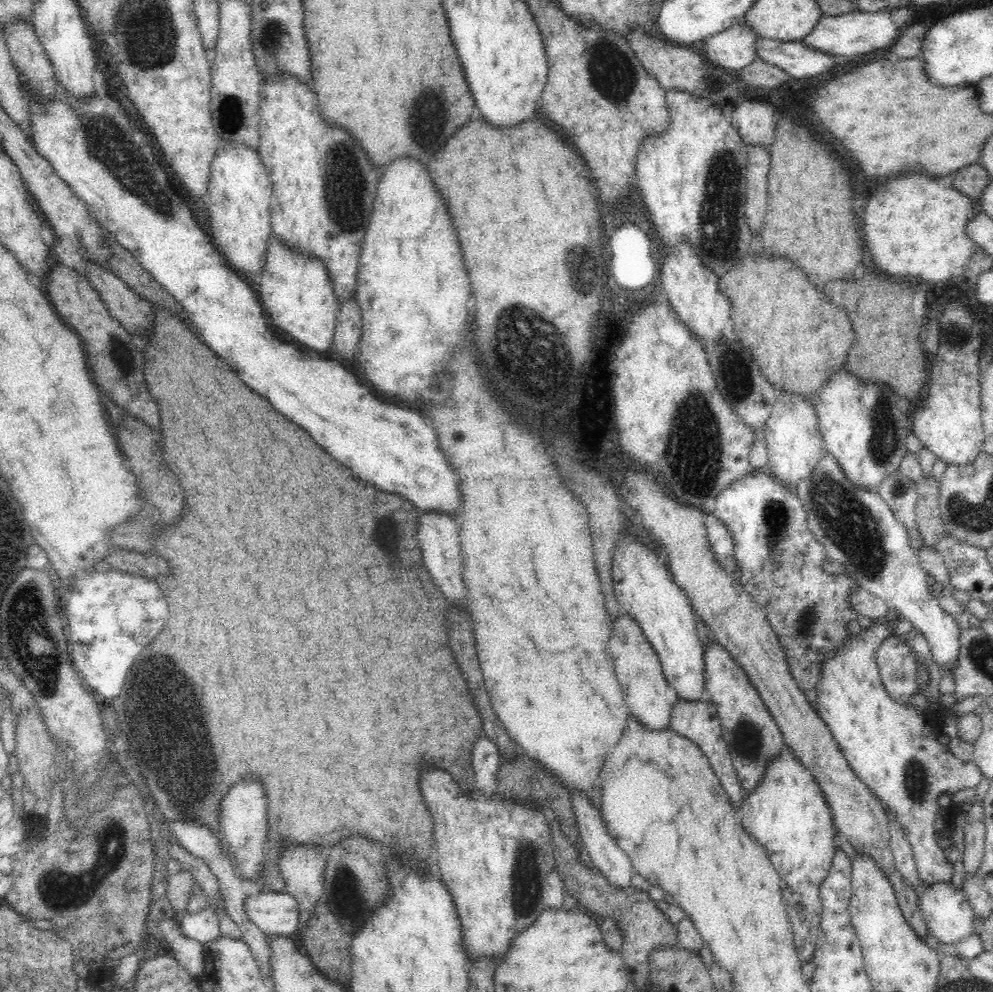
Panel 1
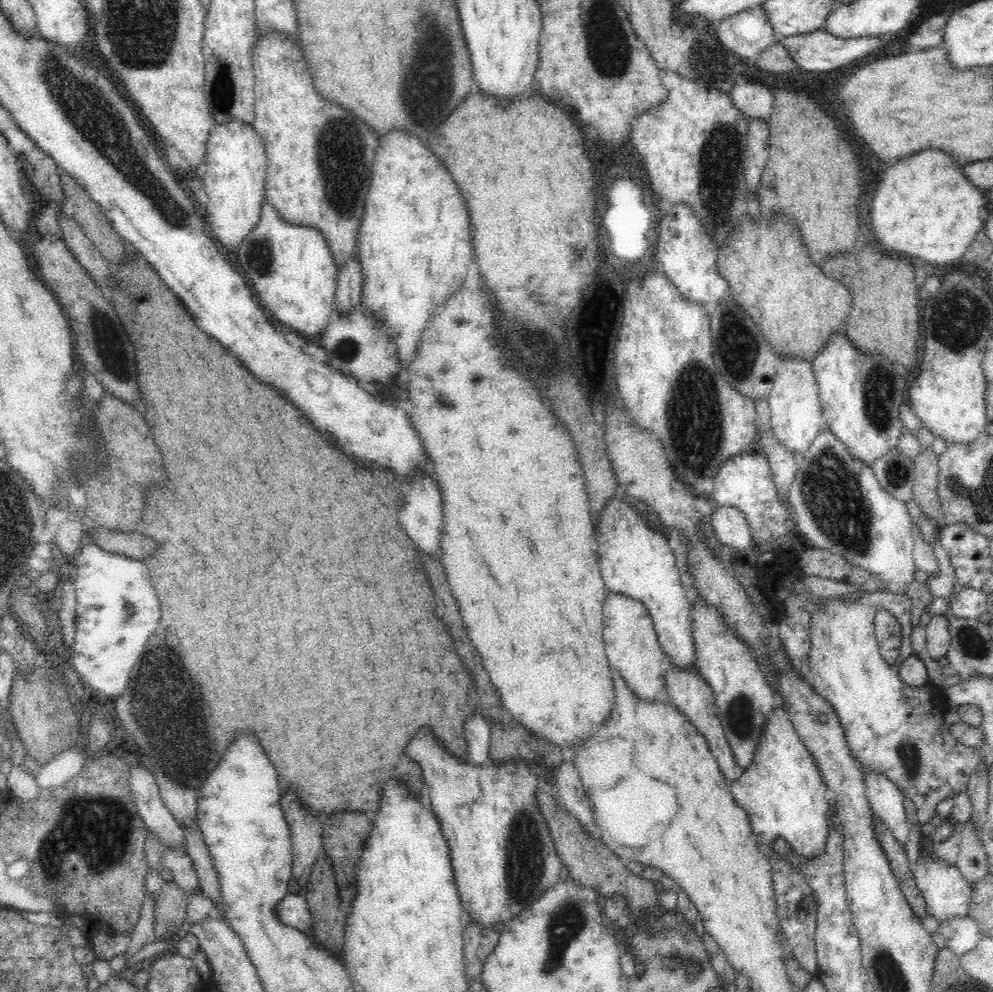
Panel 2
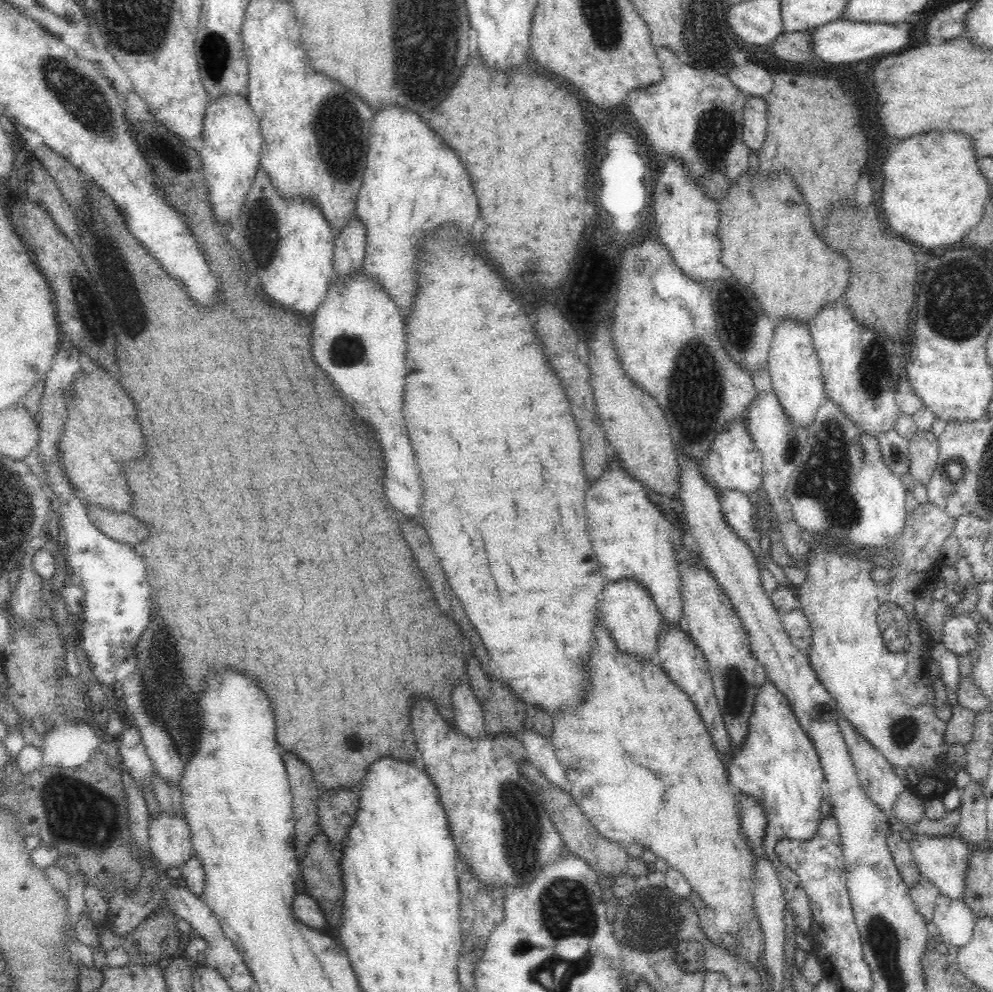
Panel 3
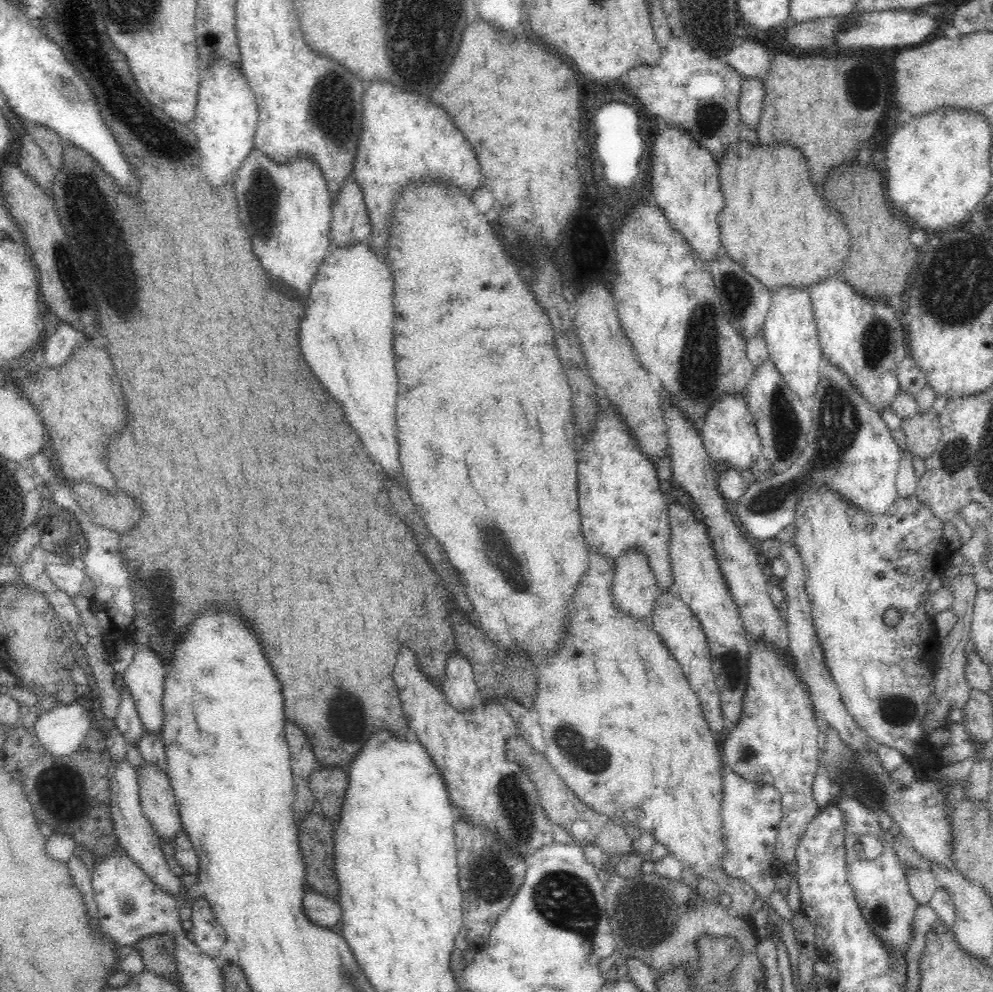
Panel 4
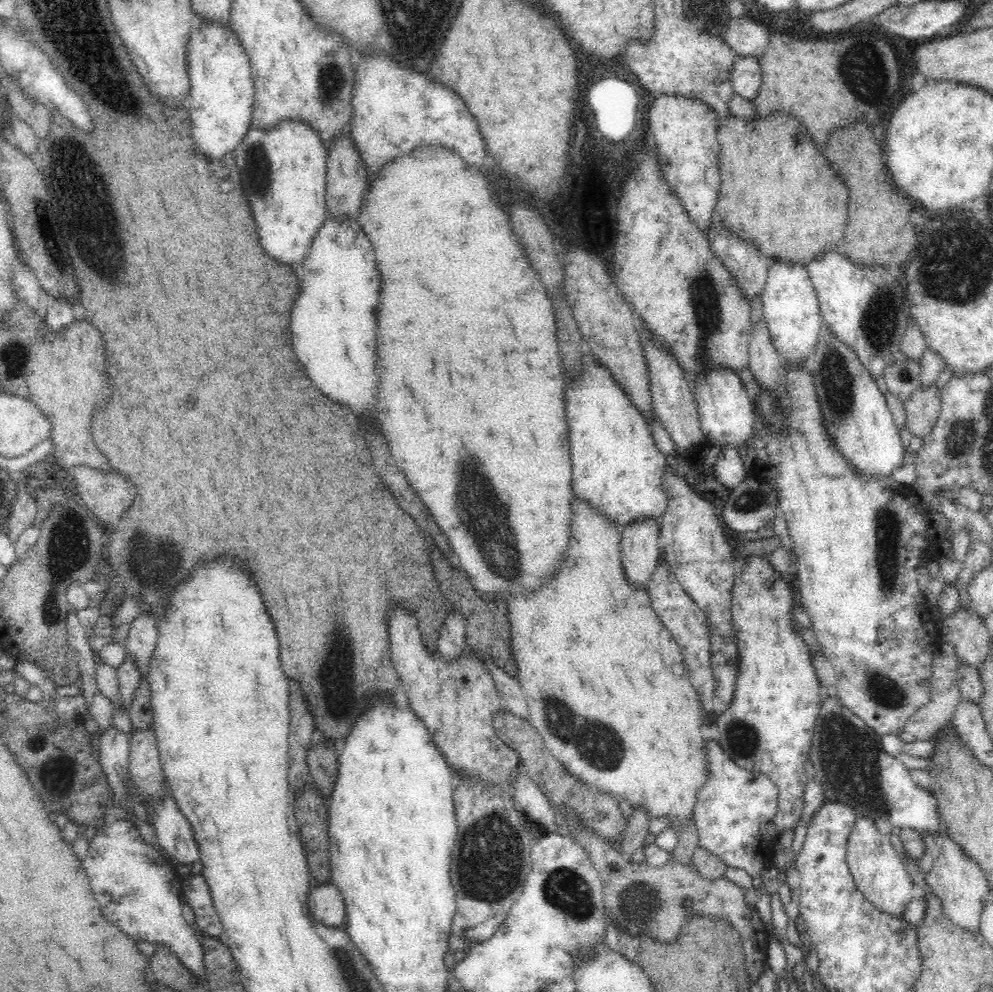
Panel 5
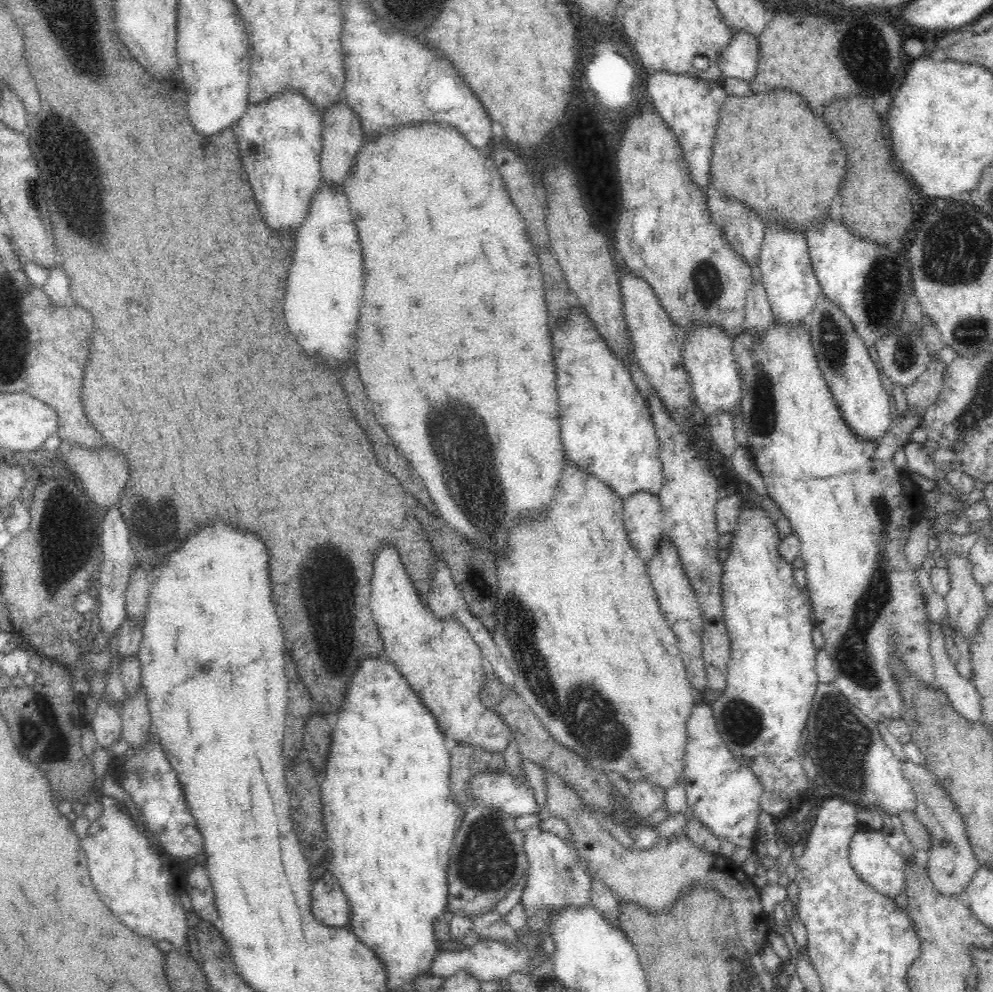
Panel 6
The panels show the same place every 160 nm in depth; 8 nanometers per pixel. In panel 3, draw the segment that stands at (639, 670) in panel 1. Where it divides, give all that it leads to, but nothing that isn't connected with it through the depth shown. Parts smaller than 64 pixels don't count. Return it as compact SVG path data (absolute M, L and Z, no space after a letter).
M636 579L606 582L597 602L597 609L601 626L611 635L616 649L645 664L652 664L653 657L658 652L658 632L663 619L648 589Z

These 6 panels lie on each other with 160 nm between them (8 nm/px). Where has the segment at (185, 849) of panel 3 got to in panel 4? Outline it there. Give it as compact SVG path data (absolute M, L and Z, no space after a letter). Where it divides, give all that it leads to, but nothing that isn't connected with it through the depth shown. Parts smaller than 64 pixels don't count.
M147 764L137 772L142 814L150 821L158 838L162 838L166 844L173 843L175 836L184 828L167 773Z

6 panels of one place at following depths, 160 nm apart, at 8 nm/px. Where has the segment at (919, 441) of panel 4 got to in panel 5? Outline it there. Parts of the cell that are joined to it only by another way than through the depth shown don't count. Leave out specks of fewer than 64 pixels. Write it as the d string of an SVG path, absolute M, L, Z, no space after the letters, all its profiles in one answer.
M935 384L925 389L918 387L903 406L906 413L905 428L912 437L923 440L934 432L942 406L941 391Z

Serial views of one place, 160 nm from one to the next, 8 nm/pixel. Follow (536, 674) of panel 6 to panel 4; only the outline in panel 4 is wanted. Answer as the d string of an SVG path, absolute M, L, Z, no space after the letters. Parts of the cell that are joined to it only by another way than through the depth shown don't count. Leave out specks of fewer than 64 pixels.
M594 549L588 550L590 552L590 566L588 566L588 570L582 575L582 580L580 580L580 586L578 586L578 590L576 590L576 594L574 594L574 604L572 604L572 608L570 608L570 612L568 612L568 630L566 630L566 638L564 638L564 642L562 642L562 646L560 646L560 650L558 650L558 654L556 656L548 656L548 658L542 658L542 656L534 656L534 664L536 664L536 668L538 668L538 672L536 674L540 674L540 678L538 678L538 692L535 694L535 699L533 702L533 706L535 706L535 711L539 716L539 723L541 729L543 730L543 737L546 743L546 756L547 760L553 766L554 771L560 775L562 781L566 783L566 786L574 792L574 795L578 797L579 801L582 801L586 806L590 807L590 809L598 812L601 816L605 816L611 824L616 823L616 826L625 826L626 824L632 824L640 828L640 831L650 832L655 836L655 842L660 843L665 846L668 850L667 854L672 855L676 860L680 861L683 866L689 866L694 869L694 874L698 878L698 880L706 877L711 877L712 873L715 873L718 869L723 870L723 856L725 855L725 838L723 833L723 822L721 817L721 804L723 803L723 764L720 759L720 752L716 750L718 748L719 742L716 741L717 736L712 732L710 726L708 726L708 722L704 718L703 712L701 711L701 705L699 699L695 692L691 690L689 683L687 682L686 675L684 675L682 668L678 665L678 662L670 655L670 652L666 649L666 646L663 646L659 636L653 630L652 625L645 624L640 620L635 620L632 616L627 616L623 614L622 611L618 611L616 607L614 607L614 602L612 602L612 593L610 592L610 588L612 586L612 578L614 578L614 570L615 567L612 567L612 561L608 561L606 557L602 557L602 555L598 555Z

